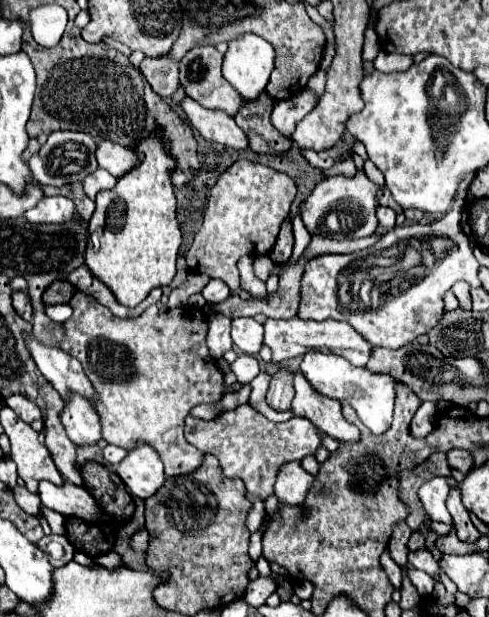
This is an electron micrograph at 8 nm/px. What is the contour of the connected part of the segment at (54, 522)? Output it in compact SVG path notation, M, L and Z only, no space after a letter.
M44 506L41 507L40 513L45 517L47 520L52 532L58 535L66 535L66 528L65 528L65 517L59 514L58 512L49 510Z

